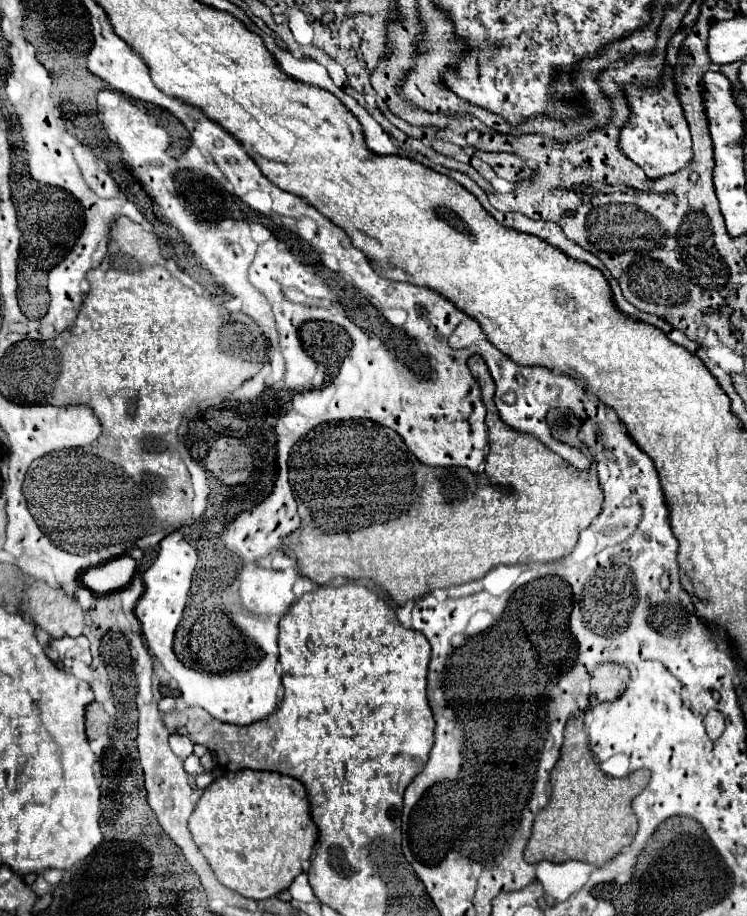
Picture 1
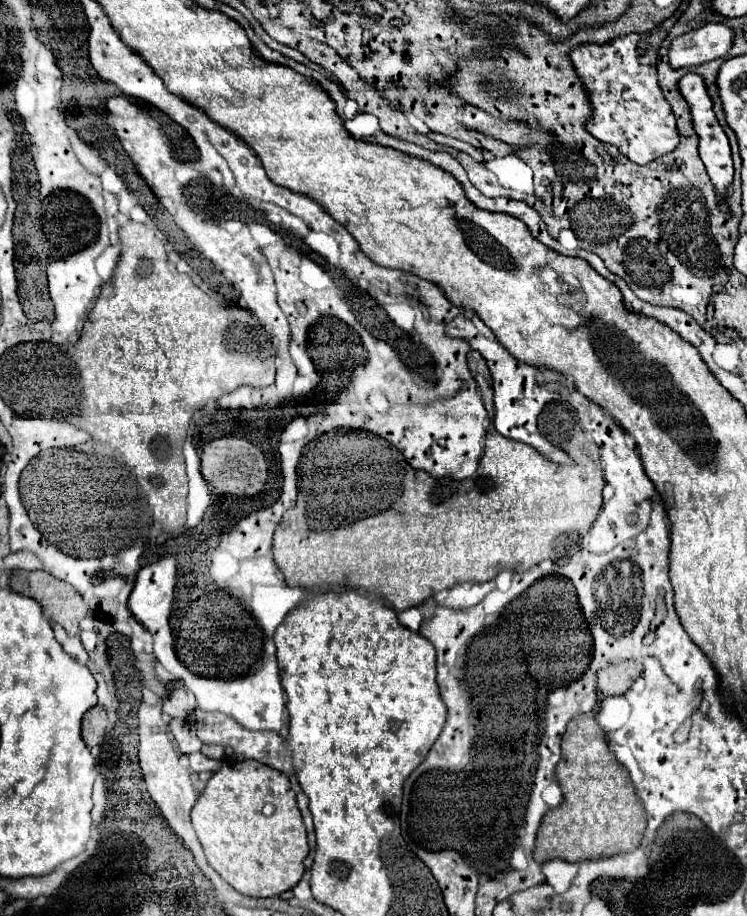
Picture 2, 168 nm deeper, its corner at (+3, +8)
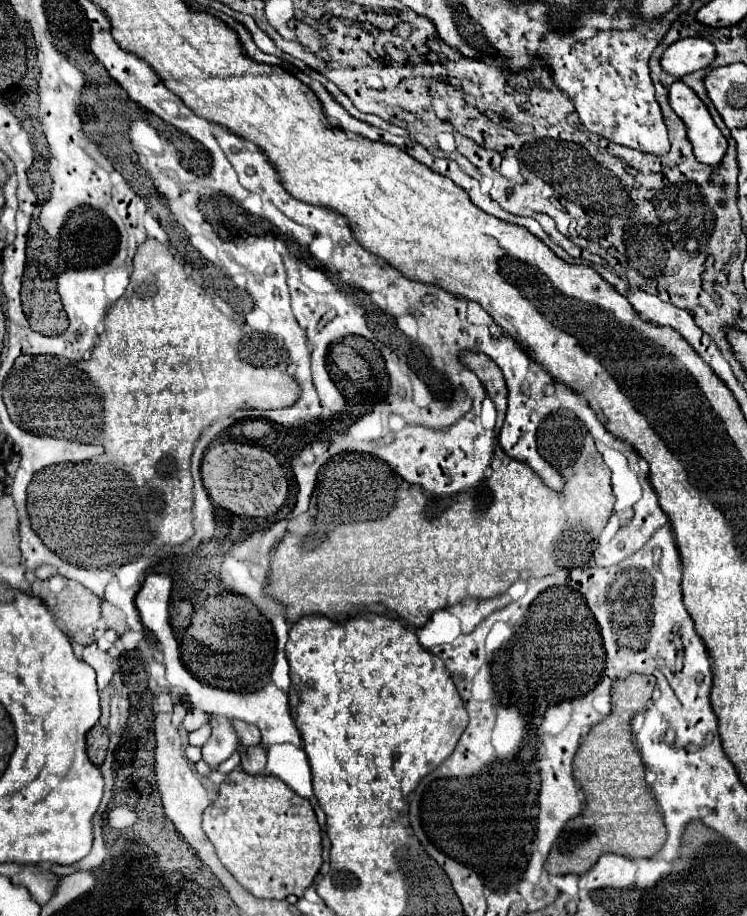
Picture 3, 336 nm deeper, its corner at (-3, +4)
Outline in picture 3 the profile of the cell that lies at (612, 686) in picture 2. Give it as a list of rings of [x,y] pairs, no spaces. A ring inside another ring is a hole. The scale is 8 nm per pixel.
[[[629,675],[613,683],[611,713],[587,733],[573,761],[573,775],[585,793],[585,809],[567,821],[559,839],[553,843],[545,863],[549,873],[585,873],[603,853],[653,857],[667,839],[663,817],[645,783],[645,765],[629,731],[633,713],[647,707],[653,687],[653,675]]]

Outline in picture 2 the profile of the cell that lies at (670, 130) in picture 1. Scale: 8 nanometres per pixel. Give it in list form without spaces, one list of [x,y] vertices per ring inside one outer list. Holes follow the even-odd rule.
[[[673,19],[661,23],[649,33],[619,35],[605,45],[583,43],[569,53],[571,65],[583,83],[583,89],[587,91],[589,103],[593,107],[585,129],[595,139],[615,145],[625,157],[639,165],[647,165],[655,157],[673,151],[679,143],[675,117],[657,85],[655,63],[659,43],[653,43],[653,39],[667,37],[671,23]]]

